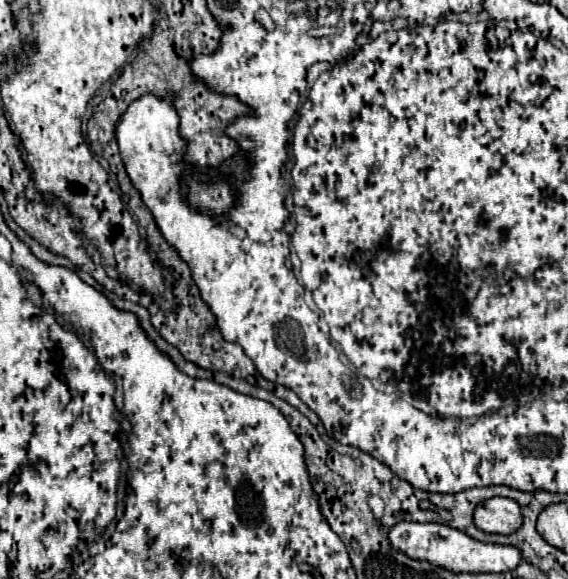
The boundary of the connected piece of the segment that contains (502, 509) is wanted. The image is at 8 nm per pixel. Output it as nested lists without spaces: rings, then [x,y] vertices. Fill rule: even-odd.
[[[490,498],[474,510],[474,524],[482,532],[512,534],[522,526],[522,510],[516,500]]]

